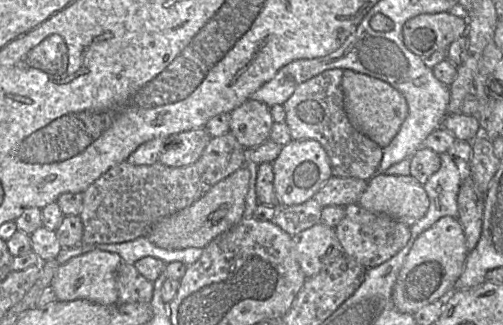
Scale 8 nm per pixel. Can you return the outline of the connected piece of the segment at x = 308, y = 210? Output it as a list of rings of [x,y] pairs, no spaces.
[[[313,198],[297,205],[278,205],[272,221],[293,237],[321,223],[322,209],[323,207]]]

